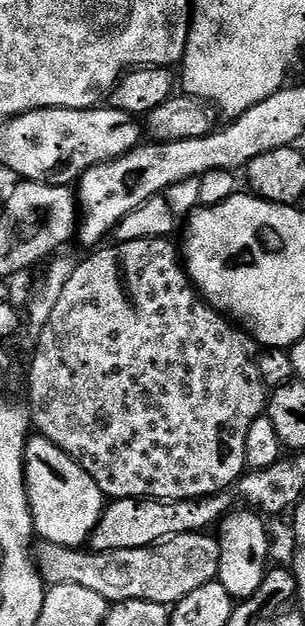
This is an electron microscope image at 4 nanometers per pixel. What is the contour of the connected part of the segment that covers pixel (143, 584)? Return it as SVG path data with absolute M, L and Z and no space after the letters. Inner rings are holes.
M210 532L181 534L144 548L120 548L116 552L100 552L89 548L61 546L39 541L33 547L34 560L47 587L56 584L80 584L104 596L108 603L120 600L156 600L156 604L173 607L188 592L215 581L220 568L217 537Z

